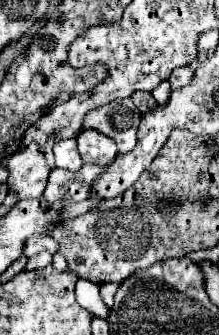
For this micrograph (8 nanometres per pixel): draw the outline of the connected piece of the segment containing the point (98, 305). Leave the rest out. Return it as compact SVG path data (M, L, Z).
M79 279L79 283L75 286L75 296L77 301L95 317L107 319L109 317L109 307L103 303L101 295L99 295L99 285L95 283L87 283L83 279Z

